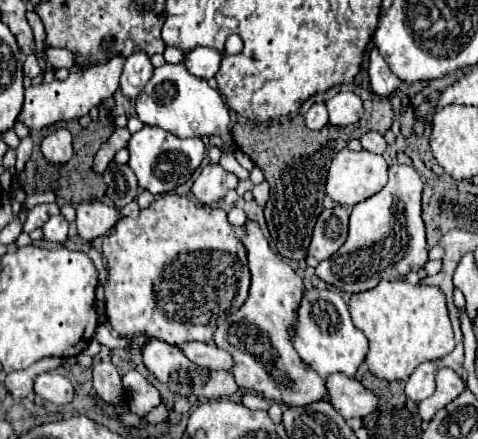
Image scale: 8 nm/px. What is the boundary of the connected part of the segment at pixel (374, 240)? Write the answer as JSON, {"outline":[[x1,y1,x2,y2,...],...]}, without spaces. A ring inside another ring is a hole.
{"outline":[[392,165,388,177,390,179,382,191,354,205,346,243,340,247,340,251,336,251,336,255,320,261,316,267,316,275,340,291,362,293,374,289,380,281,380,269,384,281,404,281,410,271,422,269,428,261,420,199,422,179,416,169,408,165]]}

